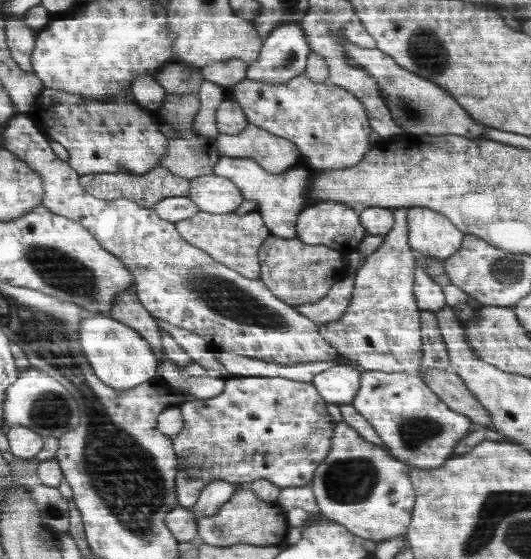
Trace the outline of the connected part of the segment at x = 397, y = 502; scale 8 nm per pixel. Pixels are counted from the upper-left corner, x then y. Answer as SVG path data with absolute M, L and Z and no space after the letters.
M344 421L336 423L336 448L332 456L320 463L320 472L316 472L316 484L310 484L315 493L315 506L323 516L328 516L338 524L344 525L356 536L379 543L398 535L406 535L411 516L414 514L416 494L406 471L408 466L389 456L385 448L376 446L362 438L359 432Z

